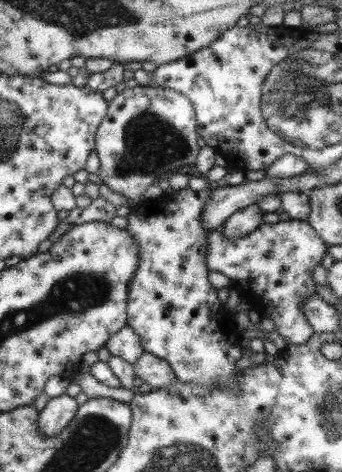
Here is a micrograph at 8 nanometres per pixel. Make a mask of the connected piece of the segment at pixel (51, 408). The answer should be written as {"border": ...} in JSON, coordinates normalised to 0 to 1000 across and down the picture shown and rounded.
{"border":[[[190,833],[146,843],[111,873],[111,913],[161,924],[219,881],[225,867],[219,845]]]}

